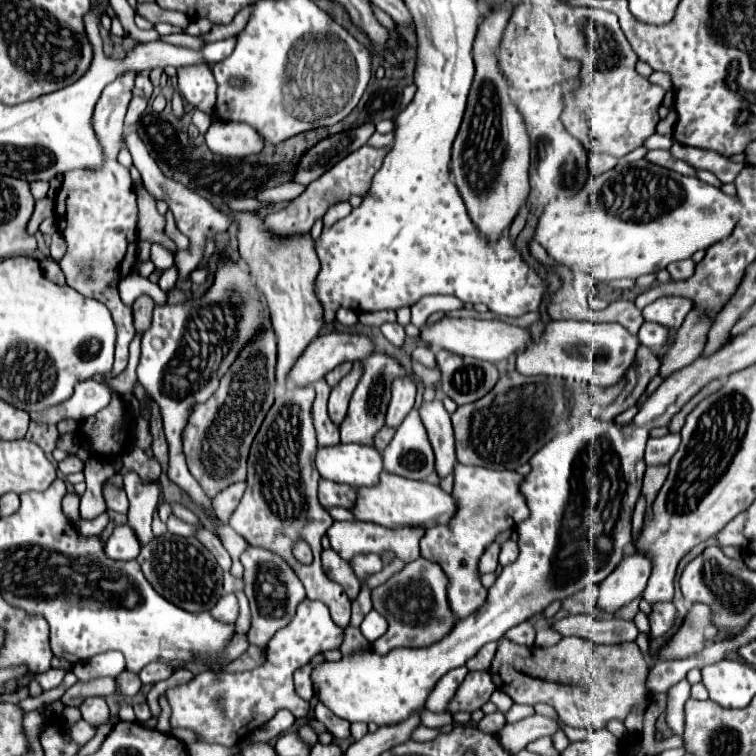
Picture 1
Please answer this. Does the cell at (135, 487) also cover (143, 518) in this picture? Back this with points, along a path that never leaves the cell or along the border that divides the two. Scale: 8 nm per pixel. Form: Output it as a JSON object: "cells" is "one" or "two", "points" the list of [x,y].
{"cells":"one","points":[[145,500]]}

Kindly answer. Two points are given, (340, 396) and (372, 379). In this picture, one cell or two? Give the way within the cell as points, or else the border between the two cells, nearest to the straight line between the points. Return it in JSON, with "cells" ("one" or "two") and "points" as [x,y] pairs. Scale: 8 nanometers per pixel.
{"cells":"two","points":[[339,424],[342,424],[350,399],[364,374],[364,360]]}

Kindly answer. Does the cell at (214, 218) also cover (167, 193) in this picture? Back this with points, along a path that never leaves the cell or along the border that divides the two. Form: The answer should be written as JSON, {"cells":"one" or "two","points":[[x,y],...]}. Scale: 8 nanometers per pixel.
{"cells":"one","points":[[168,193]]}

